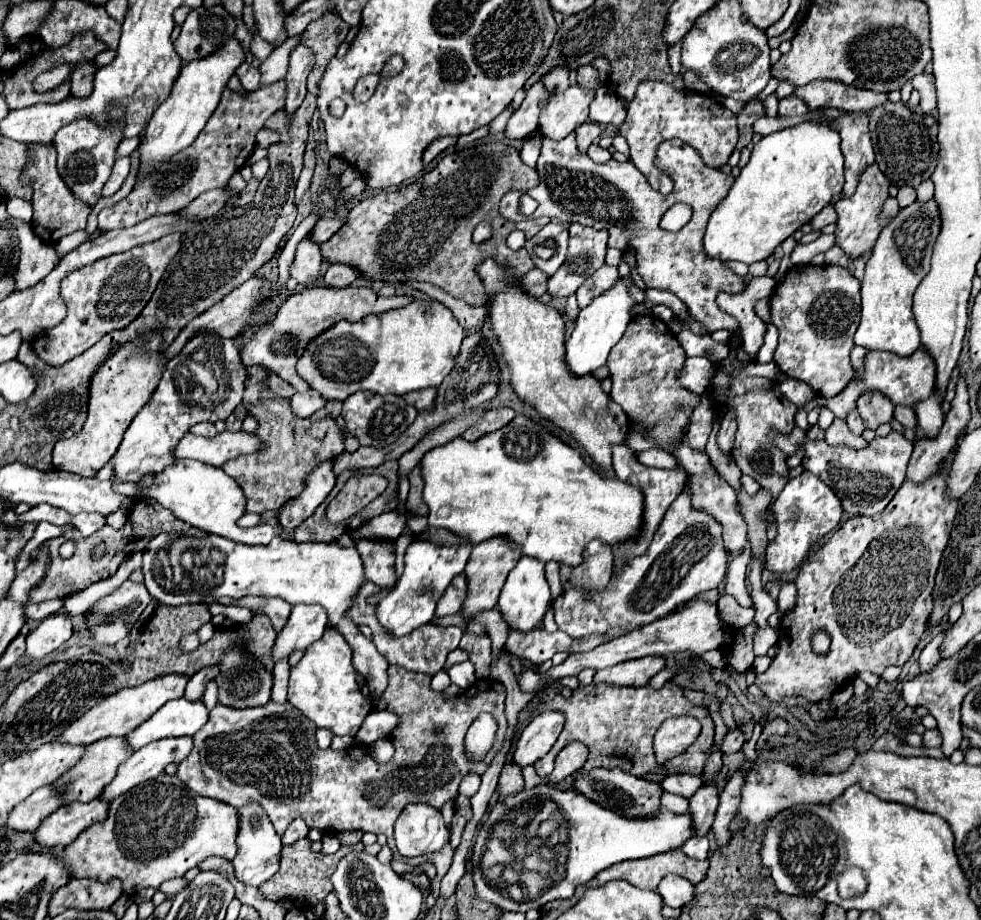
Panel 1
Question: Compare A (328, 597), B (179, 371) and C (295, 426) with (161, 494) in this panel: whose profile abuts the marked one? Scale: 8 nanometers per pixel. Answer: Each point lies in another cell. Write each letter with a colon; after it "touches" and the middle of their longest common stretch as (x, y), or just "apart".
A: touches (239, 541)
B: touches (125, 481)
C: touches (238, 485)

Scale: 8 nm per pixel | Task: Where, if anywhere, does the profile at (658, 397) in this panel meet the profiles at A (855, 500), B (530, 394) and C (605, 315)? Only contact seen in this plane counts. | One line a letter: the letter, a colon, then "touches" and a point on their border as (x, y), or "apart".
A: apart
B: touches (620, 407)
C: touches (618, 341)

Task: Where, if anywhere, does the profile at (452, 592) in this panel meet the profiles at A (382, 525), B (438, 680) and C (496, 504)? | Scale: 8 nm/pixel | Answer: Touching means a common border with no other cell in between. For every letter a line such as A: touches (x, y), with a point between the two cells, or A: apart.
A: apart
B: apart
C: apart

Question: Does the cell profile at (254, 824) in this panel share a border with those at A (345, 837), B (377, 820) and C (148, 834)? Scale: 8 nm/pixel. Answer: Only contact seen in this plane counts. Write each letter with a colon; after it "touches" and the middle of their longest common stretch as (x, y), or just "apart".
A: apart
B: touches (265, 812)
C: touches (236, 835)

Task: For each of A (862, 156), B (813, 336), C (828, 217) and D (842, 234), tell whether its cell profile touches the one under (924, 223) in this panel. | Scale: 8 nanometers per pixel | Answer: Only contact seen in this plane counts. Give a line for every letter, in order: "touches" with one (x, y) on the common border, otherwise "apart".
A: apart
B: touches (860, 314)
C: apart
D: touches (877, 239)

